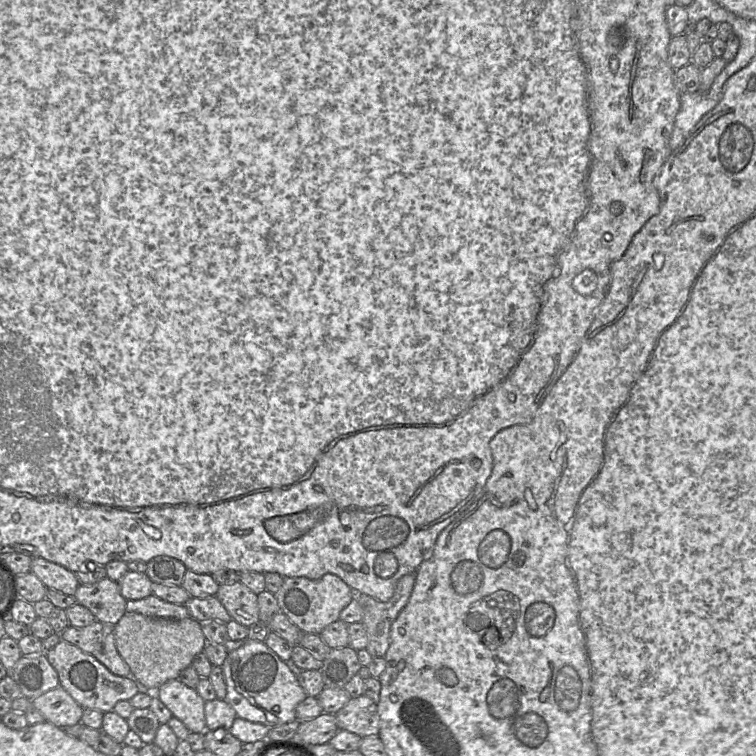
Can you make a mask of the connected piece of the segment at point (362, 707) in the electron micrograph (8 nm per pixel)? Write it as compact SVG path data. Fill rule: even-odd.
M364 694L350 698L335 713L335 718L340 730L347 730L362 738L370 735L379 735L377 703Z

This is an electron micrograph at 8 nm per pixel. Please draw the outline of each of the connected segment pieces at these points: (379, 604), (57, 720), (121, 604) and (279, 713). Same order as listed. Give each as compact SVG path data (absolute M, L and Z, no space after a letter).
M409 573L397 582L393 596L387 601L380 601L361 592L354 592L356 599L363 609L362 622L365 625L368 643L367 651L372 657L383 657L390 644L390 629L393 621L396 619L402 608L407 604L416 580L415 573Z
M61 686L31 700L31 706L43 715L45 722L59 728L81 723L84 710Z
M107 576L94 584L80 584L74 598L91 611L96 621L115 625L126 613L127 600L121 594L119 583Z
M246 640L241 647L228 653L221 667L226 683L226 696L224 700L232 706L237 717L268 727L279 726L297 719L296 707L307 695L300 685L298 677L265 642Z

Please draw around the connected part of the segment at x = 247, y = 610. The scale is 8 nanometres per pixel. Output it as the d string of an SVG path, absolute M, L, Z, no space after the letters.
M240 581L219 585L215 596L238 623L249 627L260 621L258 597Z

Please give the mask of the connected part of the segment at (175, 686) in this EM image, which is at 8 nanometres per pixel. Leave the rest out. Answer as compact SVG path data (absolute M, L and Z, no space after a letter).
M179 679L169 680L155 692L160 701L170 710L172 716L179 719L191 733L206 731L205 701Z

